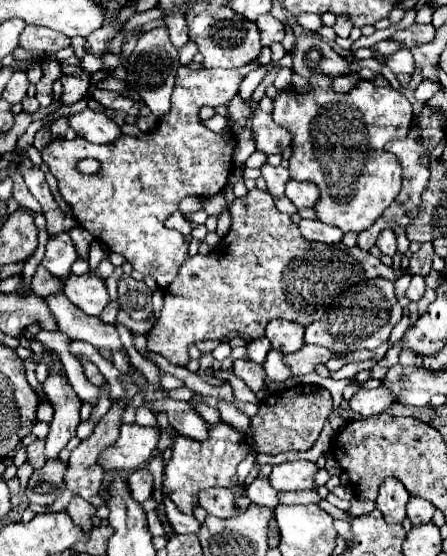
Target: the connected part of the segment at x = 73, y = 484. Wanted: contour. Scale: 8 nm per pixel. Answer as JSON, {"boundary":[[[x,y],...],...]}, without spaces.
{"boundary":[[[114,401],[112,409],[100,419],[100,423],[94,427],[92,435],[90,435],[88,439],[84,439],[84,441],[72,451],[70,463],[68,463],[68,473],[66,473],[66,483],[64,483],[64,489],[62,489],[58,501],[54,501],[54,503],[50,505],[52,511],[58,511],[58,509],[62,511],[62,509],[66,509],[68,503],[70,503],[70,499],[72,499],[74,495],[80,495],[80,497],[84,497],[86,501],[90,501],[94,495],[100,493],[100,487],[102,487],[102,483],[104,483],[104,469],[100,469],[98,457],[100,457],[100,453],[102,453],[104,449],[108,449],[108,445],[114,445],[114,441],[116,441],[116,437],[118,437],[118,427],[122,425],[124,409],[126,409],[126,405],[124,405],[122,401]]]}

